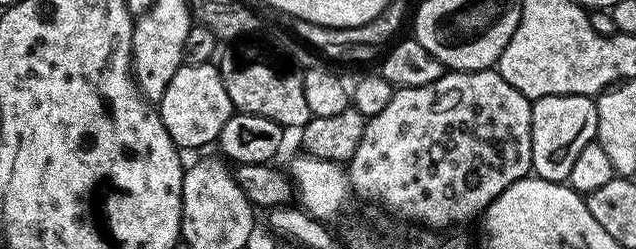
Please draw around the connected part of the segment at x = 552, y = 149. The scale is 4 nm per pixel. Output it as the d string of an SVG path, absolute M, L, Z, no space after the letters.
M547 95L532 102L531 159L532 172L545 181L568 182L575 158L597 135L597 103L583 95Z

